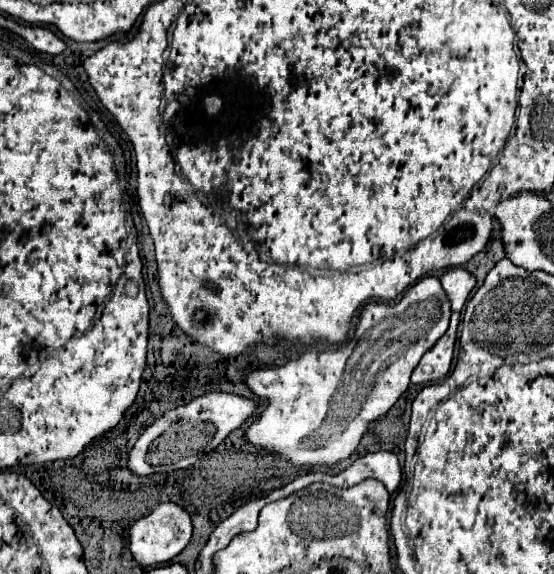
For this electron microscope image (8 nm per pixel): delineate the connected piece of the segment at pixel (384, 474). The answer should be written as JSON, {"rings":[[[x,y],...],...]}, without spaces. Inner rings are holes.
{"rings":[[[374,452],[374,454],[364,454],[358,458],[350,468],[346,468],[340,474],[330,474],[330,472],[308,472],[308,484],[312,482],[326,482],[338,488],[350,488],[366,478],[380,480],[386,490],[392,494],[398,490],[402,482],[402,468],[398,464],[398,458],[392,452]]]}

